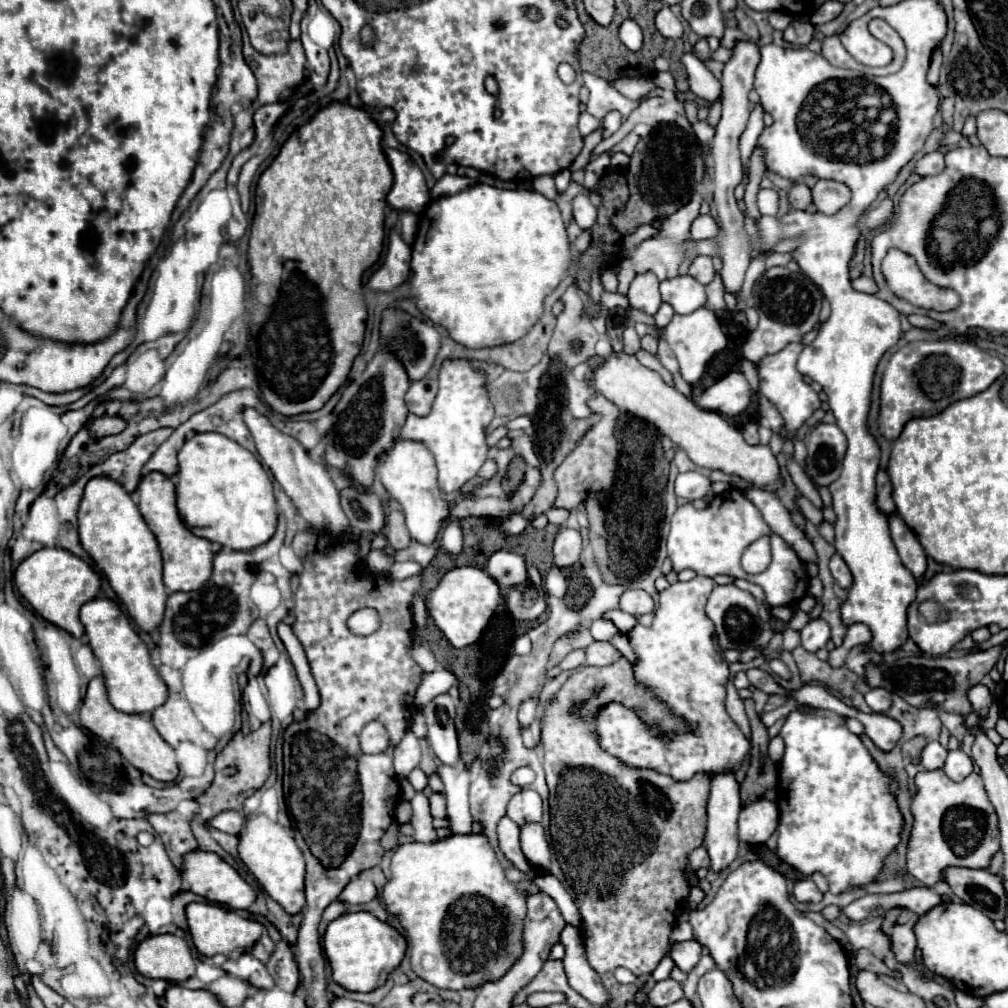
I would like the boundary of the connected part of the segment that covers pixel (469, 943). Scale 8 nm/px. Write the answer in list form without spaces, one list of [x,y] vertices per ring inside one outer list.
[[[450,834],[448,838],[440,838],[440,840],[430,842],[430,844],[410,842],[410,844],[398,846],[394,856],[392,856],[392,878],[384,886],[382,898],[384,898],[386,910],[390,914],[394,914],[400,920],[400,924],[404,926],[404,935],[407,940],[406,955],[411,961],[412,970],[416,972],[418,978],[426,980],[428,984],[432,984],[436,988],[462,990],[462,988],[476,988],[476,986],[482,986],[486,982],[500,980],[518,962],[518,956],[522,956],[522,928],[524,928],[524,918],[526,918],[526,898],[528,898],[528,894],[520,892],[518,886],[504,876],[504,870],[502,870],[498,858],[496,858],[494,848],[490,846],[486,836],[482,836],[482,834],[466,834],[466,836]]]

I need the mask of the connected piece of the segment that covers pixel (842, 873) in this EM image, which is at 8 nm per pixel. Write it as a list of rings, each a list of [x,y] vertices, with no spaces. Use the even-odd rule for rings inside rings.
[[[816,708],[810,714],[796,710],[786,716],[780,730],[786,748],[778,764],[780,788],[784,792],[776,792],[776,804],[780,810],[776,854],[804,876],[822,872],[828,878],[832,894],[874,882],[882,868],[882,860],[900,842],[902,828],[902,816],[896,810],[896,798],[892,796],[894,782],[878,770],[862,740],[852,734],[844,722],[846,718],[830,710]]]

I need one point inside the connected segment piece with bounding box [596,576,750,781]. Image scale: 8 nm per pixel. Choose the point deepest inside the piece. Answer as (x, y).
(680, 660)

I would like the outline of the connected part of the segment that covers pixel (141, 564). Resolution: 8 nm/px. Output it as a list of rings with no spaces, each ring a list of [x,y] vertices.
[[[110,476],[90,478],[78,510],[78,533],[82,548],[106,574],[134,622],[146,632],[160,626],[168,600],[162,582],[162,556],[132,494],[116,480],[110,480]]]

